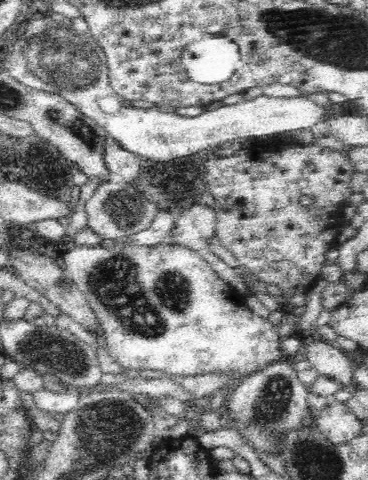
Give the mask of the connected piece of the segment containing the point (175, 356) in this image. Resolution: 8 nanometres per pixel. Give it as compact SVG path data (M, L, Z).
M102 243L76 245L63 253L59 261L64 273L73 280L93 309L102 340L107 343L106 352L129 373L152 370L176 378L216 373L237 382L269 364L291 359L281 352L277 328L247 307L246 295L221 279L201 251L170 243Z

